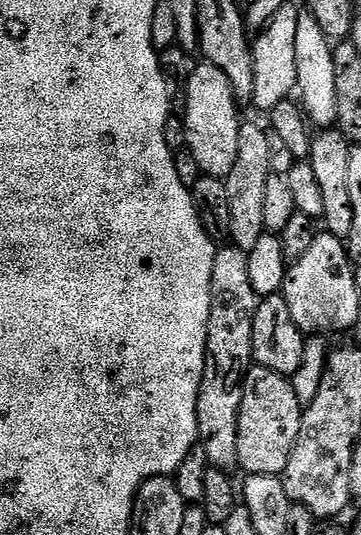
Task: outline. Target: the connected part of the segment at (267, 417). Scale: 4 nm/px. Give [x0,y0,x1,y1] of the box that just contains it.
[237,367,303,476]

